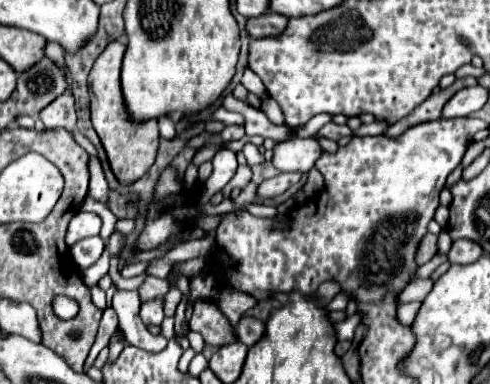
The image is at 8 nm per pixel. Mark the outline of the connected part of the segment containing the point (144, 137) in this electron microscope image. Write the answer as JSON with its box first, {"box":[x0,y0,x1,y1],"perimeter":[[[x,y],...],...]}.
{"box":[89,41,159,183],"perimeter":[[[111,41],[105,51],[99,55],[95,61],[91,75],[89,75],[89,89],[91,89],[91,121],[93,127],[107,151],[111,169],[115,177],[121,183],[133,183],[139,177],[143,177],[149,167],[155,161],[157,147],[159,147],[159,129],[157,129],[157,119],[147,119],[147,121],[131,121],[129,111],[123,99],[121,91],[121,59],[125,53],[125,43]]]}

